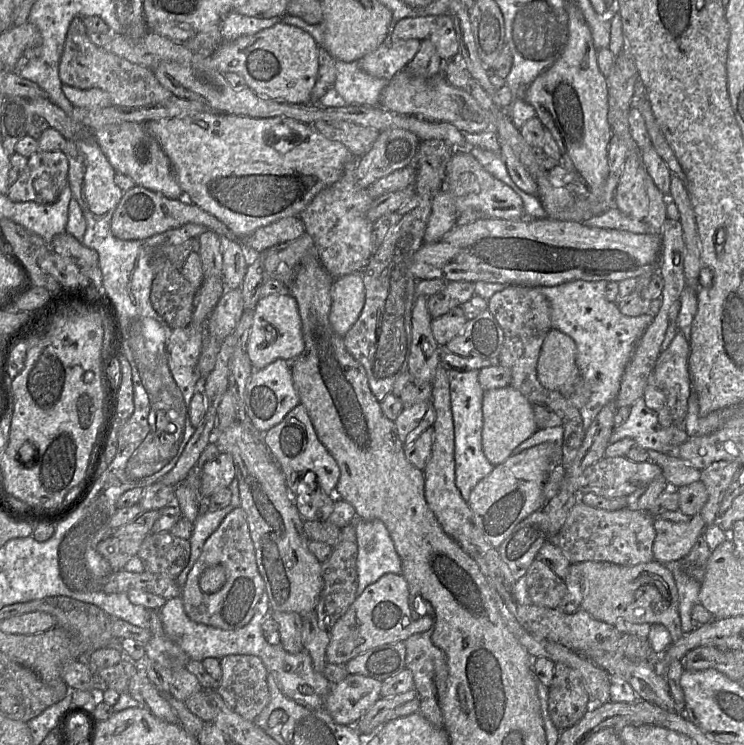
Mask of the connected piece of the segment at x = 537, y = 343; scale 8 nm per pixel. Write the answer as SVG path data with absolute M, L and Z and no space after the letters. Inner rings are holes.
M508 285L488 300L488 310L504 332L504 344L495 363L510 369L512 374L510 386L528 399L539 428L558 425L564 427L562 465L567 468L582 445L586 430L579 410L561 393L545 388L538 379L537 364L540 352L552 329L550 304L536 287Z

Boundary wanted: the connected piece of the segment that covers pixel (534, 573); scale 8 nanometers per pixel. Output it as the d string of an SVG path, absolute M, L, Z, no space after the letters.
M535 559L526 573L527 590L533 604L557 609L565 597L566 583L544 562Z

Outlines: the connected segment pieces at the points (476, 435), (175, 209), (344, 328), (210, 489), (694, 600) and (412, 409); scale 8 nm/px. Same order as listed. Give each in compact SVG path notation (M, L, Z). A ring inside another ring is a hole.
M477 369L470 371L449 370L447 375L454 425L455 484L463 499L468 501L472 489L495 467L486 458L482 446L482 405L485 391L479 383L479 370Z
M137 184L123 193L112 215L110 230L116 238L132 241L143 240L188 223L203 225L219 236L235 238L225 224L185 199L185 197L184 199L170 199L161 193L151 191Z
M362 271L335 278L332 282L331 297L330 324L338 335L345 337L358 320L365 304Z
M221 452L201 468L201 493L209 498L222 489L229 488L236 477L235 465L230 454Z
M681 560L662 564L672 572L676 583L682 631L683 633L690 633L696 627L691 619L691 611L699 603L700 584L684 573Z
M432 400L422 401L409 407L404 407L394 420L399 439L403 446L409 445L435 422L435 410Z

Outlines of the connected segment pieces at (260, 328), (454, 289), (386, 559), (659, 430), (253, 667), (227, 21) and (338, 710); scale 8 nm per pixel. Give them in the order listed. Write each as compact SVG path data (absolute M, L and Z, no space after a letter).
M289 292L261 297L253 310L253 324L245 350L254 370L262 369L277 359L291 362L304 351L305 341L297 301Z
M448 282L438 293L427 298L427 309L431 317L440 317L451 309L459 307L475 295L473 282Z
M355 518L357 538L356 597L364 589L387 573L401 574L402 565L389 532L380 520Z
M640 397L630 406L627 420L614 429L609 444L623 438L631 438L636 446L645 450L675 453L681 442L688 437L683 425L662 427L657 413L648 408L643 397Z
M227 655L219 663L221 681L216 692L233 712L253 721L269 702L267 670L262 660L253 655Z
M234 11L228 13L220 22L223 41L233 41L241 36L254 35L278 23L279 18L256 18Z
M358 674L332 684L324 700L324 708L341 725L353 726L380 699L382 683Z

